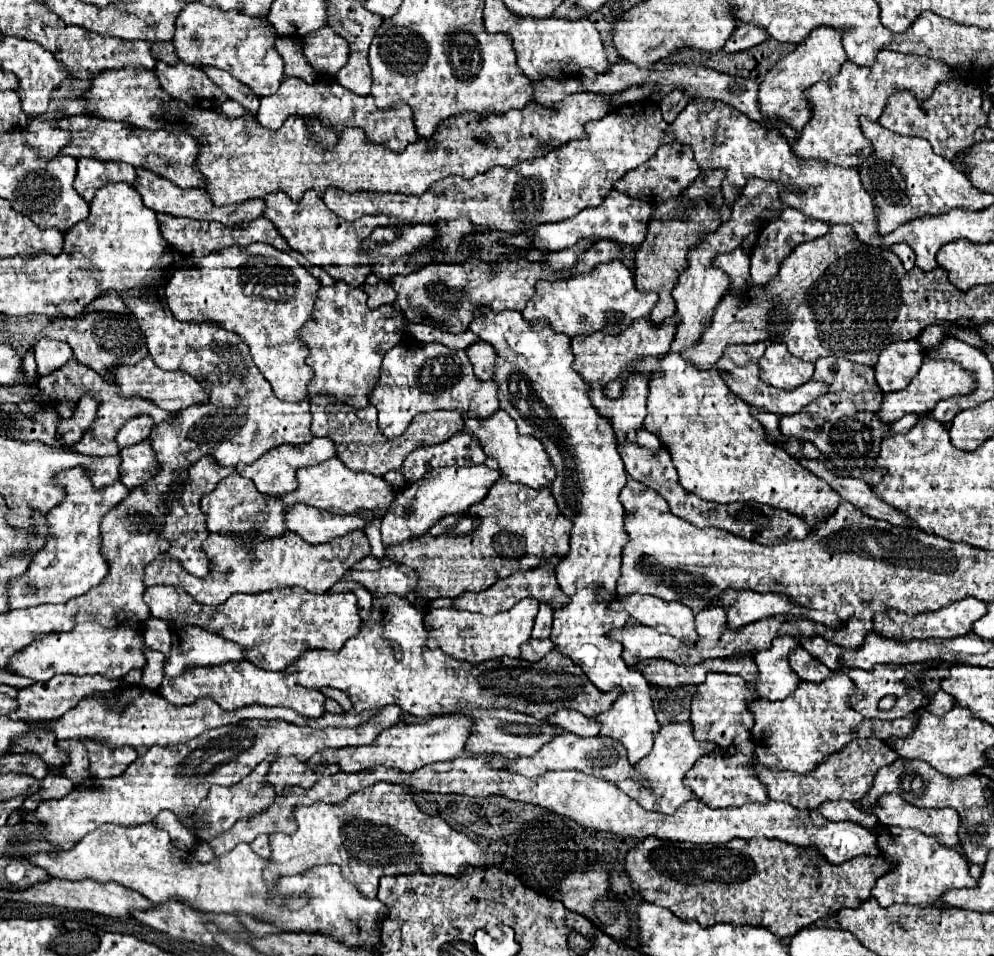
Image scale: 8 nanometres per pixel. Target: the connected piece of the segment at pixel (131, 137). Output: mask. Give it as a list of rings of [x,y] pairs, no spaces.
[[[69,116],[63,118],[57,128],[71,132],[71,142],[63,148],[63,154],[73,158],[95,158],[95,160],[111,160],[111,162],[125,162],[133,168],[145,168],[161,178],[171,180],[179,188],[201,188],[201,174],[195,168],[197,150],[201,148],[189,132],[149,132],[141,128],[133,128],[131,124],[121,124],[113,120],[101,120],[95,116]]]

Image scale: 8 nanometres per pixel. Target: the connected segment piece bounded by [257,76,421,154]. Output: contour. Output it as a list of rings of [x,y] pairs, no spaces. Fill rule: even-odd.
[[[331,76],[319,78],[315,84],[305,84],[303,80],[297,78],[283,78],[281,88],[271,94],[261,98],[261,108],[257,112],[257,122],[269,130],[277,130],[283,126],[285,118],[289,116],[309,116],[321,120],[327,128],[333,128],[337,134],[343,132],[343,128],[361,128],[367,136],[369,142],[373,144],[383,144],[391,152],[403,152],[407,144],[421,140],[413,128],[413,114],[409,112],[407,104],[399,104],[397,108],[389,110],[379,110],[375,106],[373,96],[357,96],[345,88],[341,88]]]

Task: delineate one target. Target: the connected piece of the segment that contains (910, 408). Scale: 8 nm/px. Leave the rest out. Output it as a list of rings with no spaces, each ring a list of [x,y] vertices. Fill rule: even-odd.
[[[925,358],[919,374],[909,382],[909,386],[905,390],[899,390],[893,394],[883,394],[883,404],[881,404],[881,410],[877,412],[877,416],[887,424],[901,420],[905,414],[919,414],[919,418],[925,418],[933,412],[937,402],[951,398],[951,396],[965,396],[965,394],[971,394],[973,390],[975,390],[975,376],[973,376],[973,372],[961,368],[959,362]]]

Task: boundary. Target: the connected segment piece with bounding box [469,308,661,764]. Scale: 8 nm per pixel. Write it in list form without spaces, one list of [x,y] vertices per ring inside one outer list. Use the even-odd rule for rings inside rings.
[[[477,308],[473,314],[473,322],[469,324],[469,330],[477,334],[479,340],[493,344],[497,352],[497,360],[493,366],[493,382],[499,386],[499,392],[497,392],[499,408],[505,410],[515,420],[519,432],[537,436],[545,444],[549,458],[553,460],[553,466],[557,470],[557,478],[551,486],[551,494],[555,496],[557,506],[563,512],[563,516],[573,522],[571,550],[567,558],[563,558],[561,564],[555,568],[557,584],[569,596],[569,604],[553,614],[551,640],[555,642],[555,650],[569,656],[577,666],[581,666],[587,678],[601,692],[621,688],[617,702],[613,702],[607,712],[599,714],[597,720],[601,724],[601,736],[611,736],[615,740],[621,740],[621,744],[627,748],[629,762],[635,764],[651,752],[653,734],[659,732],[661,726],[653,710],[653,700],[651,700],[651,690],[649,690],[647,680],[641,676],[641,672],[627,668],[627,664],[621,658],[621,652],[623,652],[621,642],[607,638],[611,630],[625,626],[625,622],[629,620],[629,614],[625,610],[615,612],[609,608],[609,602],[595,600],[595,592],[599,590],[599,586],[615,594],[615,582],[619,578],[619,568],[621,568],[621,550],[629,538],[623,532],[623,504],[619,502],[619,494],[627,484],[627,472],[617,452],[615,432],[611,424],[603,416],[599,416],[599,412],[593,408],[587,396],[589,384],[571,368],[573,352],[571,352],[569,336],[553,332],[553,328],[545,320],[529,322],[519,312],[495,314],[491,308]]]

